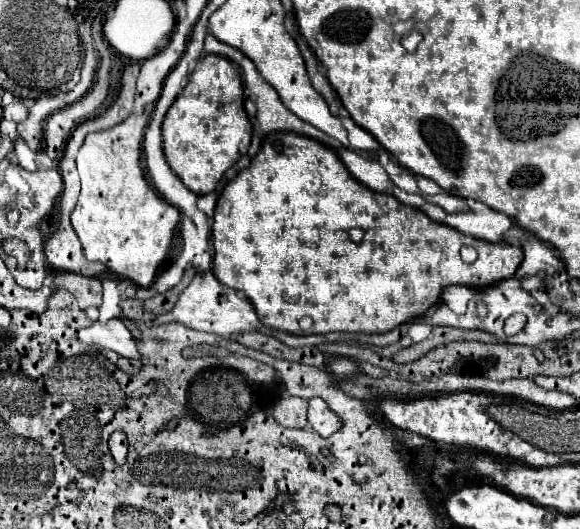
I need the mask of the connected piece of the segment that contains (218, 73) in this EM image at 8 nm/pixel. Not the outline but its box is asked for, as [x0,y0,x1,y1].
[161,54,253,196]

